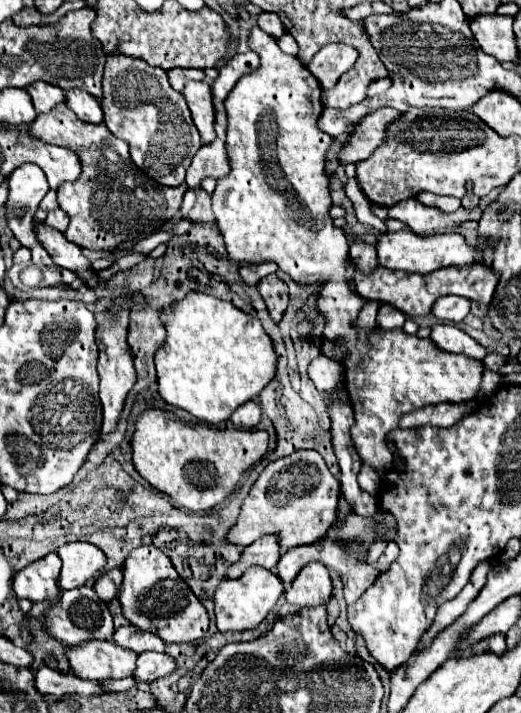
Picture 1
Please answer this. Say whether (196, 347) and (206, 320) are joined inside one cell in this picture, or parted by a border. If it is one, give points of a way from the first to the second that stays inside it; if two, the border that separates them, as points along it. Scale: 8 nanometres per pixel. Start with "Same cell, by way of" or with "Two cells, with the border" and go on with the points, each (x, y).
Same cell, by way of (203, 338)

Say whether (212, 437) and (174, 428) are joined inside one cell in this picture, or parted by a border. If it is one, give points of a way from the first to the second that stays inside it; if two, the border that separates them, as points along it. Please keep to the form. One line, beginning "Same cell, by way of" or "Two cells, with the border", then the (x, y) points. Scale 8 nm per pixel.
Same cell, by way of (193, 434)

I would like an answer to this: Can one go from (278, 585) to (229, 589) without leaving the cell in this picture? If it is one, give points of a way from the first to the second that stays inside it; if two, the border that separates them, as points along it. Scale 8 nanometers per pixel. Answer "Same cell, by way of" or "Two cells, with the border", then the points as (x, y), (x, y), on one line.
Same cell, by way of (253, 595)

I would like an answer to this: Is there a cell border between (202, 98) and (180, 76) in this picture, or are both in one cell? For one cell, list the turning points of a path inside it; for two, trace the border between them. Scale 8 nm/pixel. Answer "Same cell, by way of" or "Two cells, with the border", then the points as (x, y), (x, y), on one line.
Two cells, with the border (182, 93), (187, 83), (190, 83), (191, 81), (206, 80)

